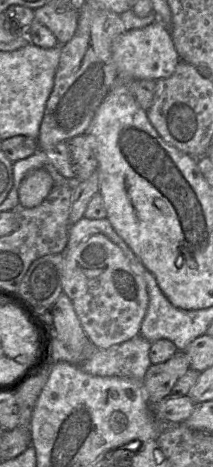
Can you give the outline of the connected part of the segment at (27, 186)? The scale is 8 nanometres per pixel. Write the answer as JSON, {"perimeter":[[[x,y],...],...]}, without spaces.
{"perimeter":[[[44,169],[30,171],[21,181],[19,187],[19,204],[23,208],[34,208],[40,205],[49,195],[55,183]]]}

